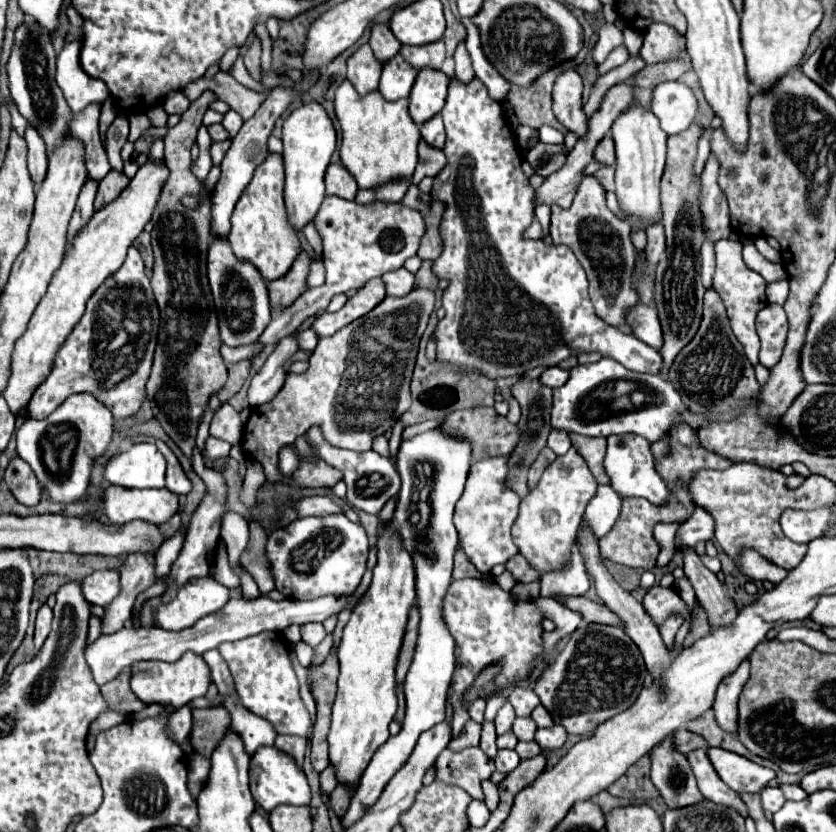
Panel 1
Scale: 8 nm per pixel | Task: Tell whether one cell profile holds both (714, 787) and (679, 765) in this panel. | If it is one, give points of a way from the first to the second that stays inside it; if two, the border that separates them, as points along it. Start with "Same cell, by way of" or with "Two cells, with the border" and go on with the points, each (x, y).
Two cells, with the border (687, 754), (688, 759), (690, 759), (693, 774), (696, 778), (697, 786), (699, 787), (699, 790), (703, 793), (704, 799)

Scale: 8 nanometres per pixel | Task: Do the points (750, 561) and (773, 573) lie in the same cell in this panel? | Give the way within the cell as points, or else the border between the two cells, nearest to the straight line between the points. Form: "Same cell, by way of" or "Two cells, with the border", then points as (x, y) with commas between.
Same cell, by way of (762, 569)

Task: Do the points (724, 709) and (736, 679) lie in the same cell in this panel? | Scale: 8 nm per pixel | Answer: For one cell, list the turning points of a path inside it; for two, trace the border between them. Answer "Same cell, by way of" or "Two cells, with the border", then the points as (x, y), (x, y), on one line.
Same cell, by way of (730, 694)

